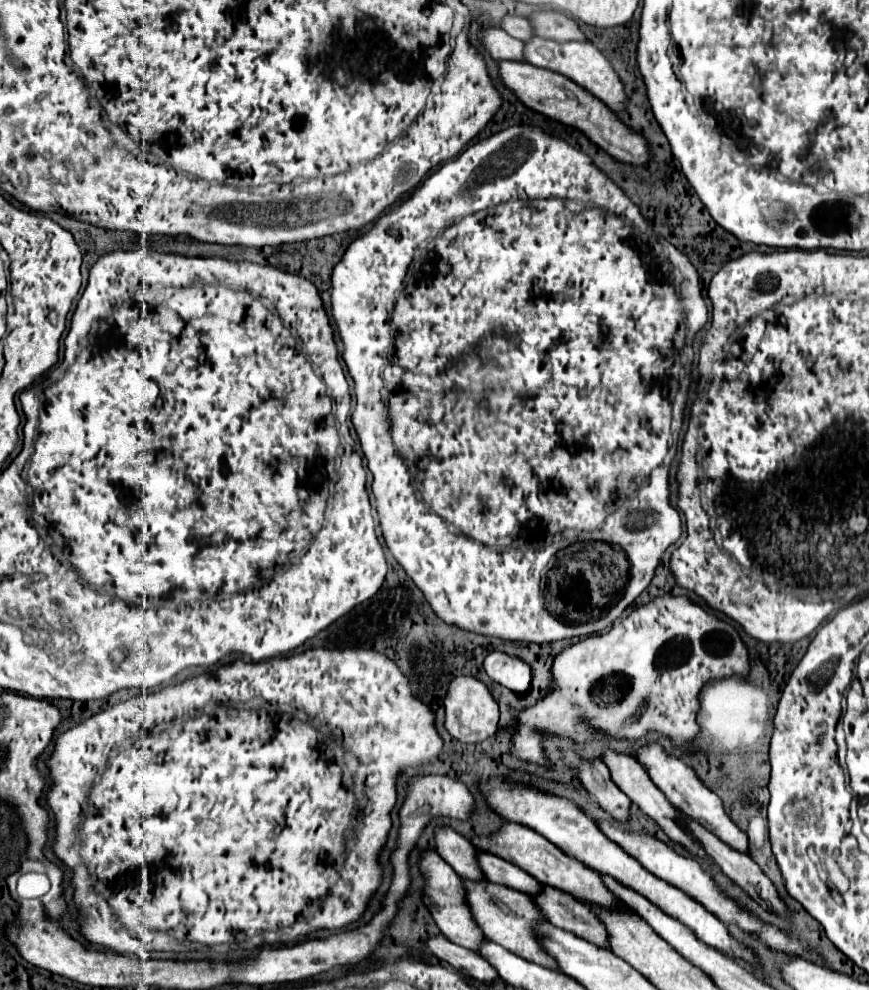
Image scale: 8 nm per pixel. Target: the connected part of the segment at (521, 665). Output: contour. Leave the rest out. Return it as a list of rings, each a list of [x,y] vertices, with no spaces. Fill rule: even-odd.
[[[490,652],[484,660],[484,670],[486,674],[496,680],[498,684],[514,690],[514,692],[526,692],[532,680],[532,670],[530,666],[516,658],[516,656],[508,656],[504,652]]]

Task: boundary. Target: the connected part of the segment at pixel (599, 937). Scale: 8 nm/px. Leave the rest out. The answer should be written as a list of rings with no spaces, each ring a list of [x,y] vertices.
[[[544,886],[544,892],[538,894],[534,902],[556,928],[568,930],[598,948],[610,948],[606,926],[598,922],[598,916],[586,904],[578,902],[570,894],[552,886]]]

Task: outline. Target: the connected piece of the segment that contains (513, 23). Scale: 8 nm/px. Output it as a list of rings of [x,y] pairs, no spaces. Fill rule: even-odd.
[[[506,16],[502,22],[502,28],[510,36],[524,40],[524,42],[526,42],[526,38],[534,38],[534,26],[530,26],[530,22],[526,18],[520,18],[520,16]]]

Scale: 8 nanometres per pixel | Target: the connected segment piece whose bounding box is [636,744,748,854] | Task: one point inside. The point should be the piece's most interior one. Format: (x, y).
(678, 781)

